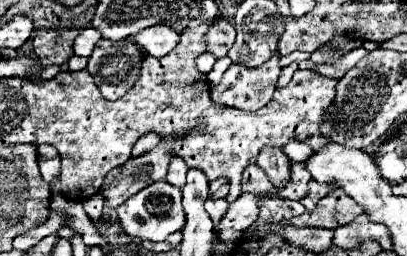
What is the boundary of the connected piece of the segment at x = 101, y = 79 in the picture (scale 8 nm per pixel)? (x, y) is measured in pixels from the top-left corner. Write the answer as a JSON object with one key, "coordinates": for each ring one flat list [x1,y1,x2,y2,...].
{"coordinates":[[101,39,89,57,87,71,93,75,103,97,113,101,123,97,123,93,127,93,137,81,141,61,143,53,137,49,133,39]]}

